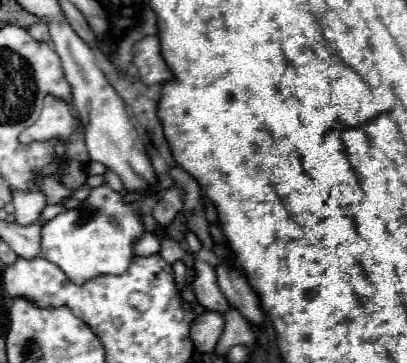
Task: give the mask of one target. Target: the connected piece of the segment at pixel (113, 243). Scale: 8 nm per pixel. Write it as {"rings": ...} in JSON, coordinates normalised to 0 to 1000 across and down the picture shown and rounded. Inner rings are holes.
{"rings":[[[265,507],[226,518],[221,540],[192,579],[167,579],[118,606],[103,628],[103,705],[147,733],[182,782],[206,782],[221,766],[256,755],[300,755],[329,705],[324,667],[339,661],[359,628],[339,601],[329,562],[305,562],[300,540]]]}

